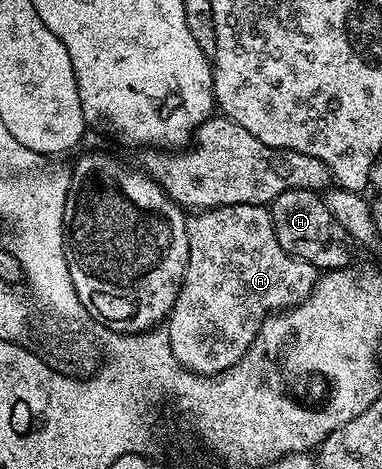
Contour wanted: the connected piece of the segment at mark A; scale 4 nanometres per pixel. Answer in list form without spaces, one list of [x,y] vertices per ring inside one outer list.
[[[226,205],[196,212],[187,222],[187,238],[189,259],[165,328],[176,361],[193,374],[214,378],[215,373],[223,375],[238,366],[269,315],[294,309],[311,295],[317,271],[309,263],[290,257],[281,243],[275,241],[275,232],[269,228],[268,210],[258,205]]]

